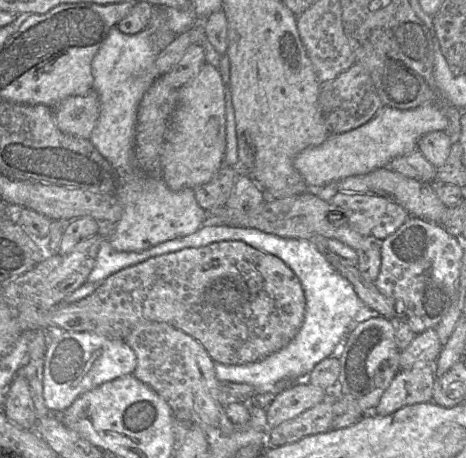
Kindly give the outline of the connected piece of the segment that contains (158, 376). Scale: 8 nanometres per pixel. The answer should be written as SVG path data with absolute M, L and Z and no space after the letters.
M158 321L139 322L124 339L136 354L137 366L133 375L154 390L164 401L168 403L172 411L188 409L194 419L195 427L201 428L206 437L206 430L219 428L219 421L224 406L218 400L220 381L215 374L215 364L205 348L192 336L174 328L173 326Z

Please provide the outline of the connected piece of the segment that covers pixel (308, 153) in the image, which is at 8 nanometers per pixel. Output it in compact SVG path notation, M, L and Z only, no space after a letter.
M426 104L409 110L383 105L364 125L341 134L331 134L322 144L301 151L294 159L294 167L309 188L321 188L349 176L388 167L395 157L416 150L423 135L446 130L447 119L437 105Z

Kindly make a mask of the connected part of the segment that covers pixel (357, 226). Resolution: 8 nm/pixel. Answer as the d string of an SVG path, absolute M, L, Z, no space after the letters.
M337 192L326 201L346 212L352 230L381 242L395 233L410 216L400 205L378 195Z

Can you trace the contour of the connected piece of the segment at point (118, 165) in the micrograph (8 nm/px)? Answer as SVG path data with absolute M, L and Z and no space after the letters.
M117 25L109 31L92 61L93 89L99 97L100 114L90 140L116 170L118 180L114 195L122 204L122 215L115 227L101 225L98 234L108 238L119 252L141 252L186 237L196 232L208 217L193 189L171 191L162 178L147 175L135 159L137 110L144 93L155 81L151 65L158 54L148 28L127 35Z

